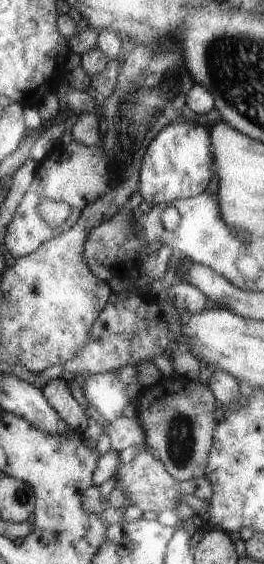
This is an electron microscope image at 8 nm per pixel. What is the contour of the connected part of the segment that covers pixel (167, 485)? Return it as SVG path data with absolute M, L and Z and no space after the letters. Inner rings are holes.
M141 450L128 463L121 463L114 474L118 484L116 488L125 494L126 506L136 506L142 512L152 511L156 514L166 509L171 509L178 504L178 494L192 494L208 498L211 494L211 484L206 477L177 481L172 478L163 467L163 464L149 450Z

